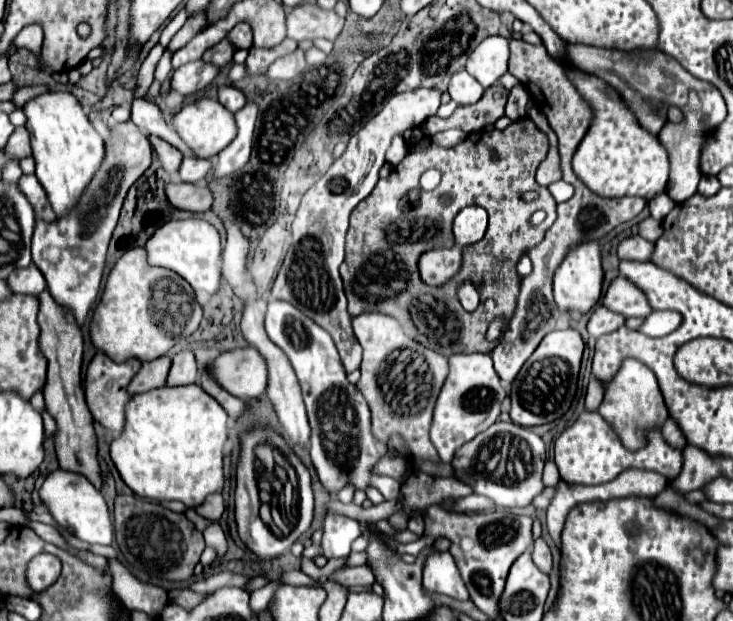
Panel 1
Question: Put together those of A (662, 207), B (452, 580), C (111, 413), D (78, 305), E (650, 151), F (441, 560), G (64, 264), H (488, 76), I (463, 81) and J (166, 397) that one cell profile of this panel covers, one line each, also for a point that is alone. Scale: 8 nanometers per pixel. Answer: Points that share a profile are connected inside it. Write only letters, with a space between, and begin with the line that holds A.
A
B F
C
D G
E
H
I
J

